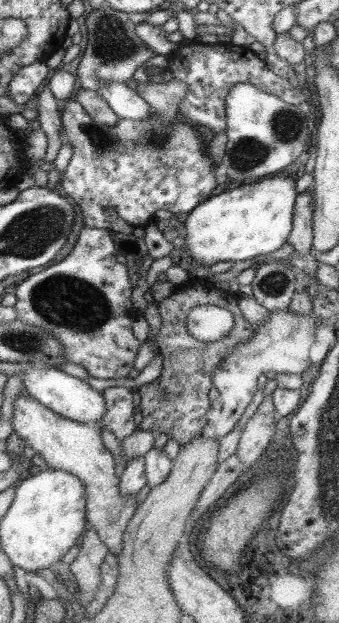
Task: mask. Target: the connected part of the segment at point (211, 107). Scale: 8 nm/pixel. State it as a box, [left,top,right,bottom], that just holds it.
[167,40,309,135]

